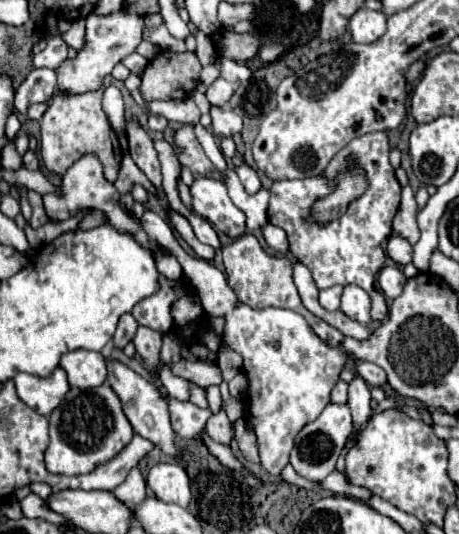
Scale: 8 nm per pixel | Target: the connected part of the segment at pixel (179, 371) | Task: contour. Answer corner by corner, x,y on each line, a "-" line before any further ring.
182,358
178,364
172,364
170,368
176,376
186,378
186,380
202,386
202,388
222,382
222,372
216,364
210,366
210,364
204,364
204,362
190,362
190,360

